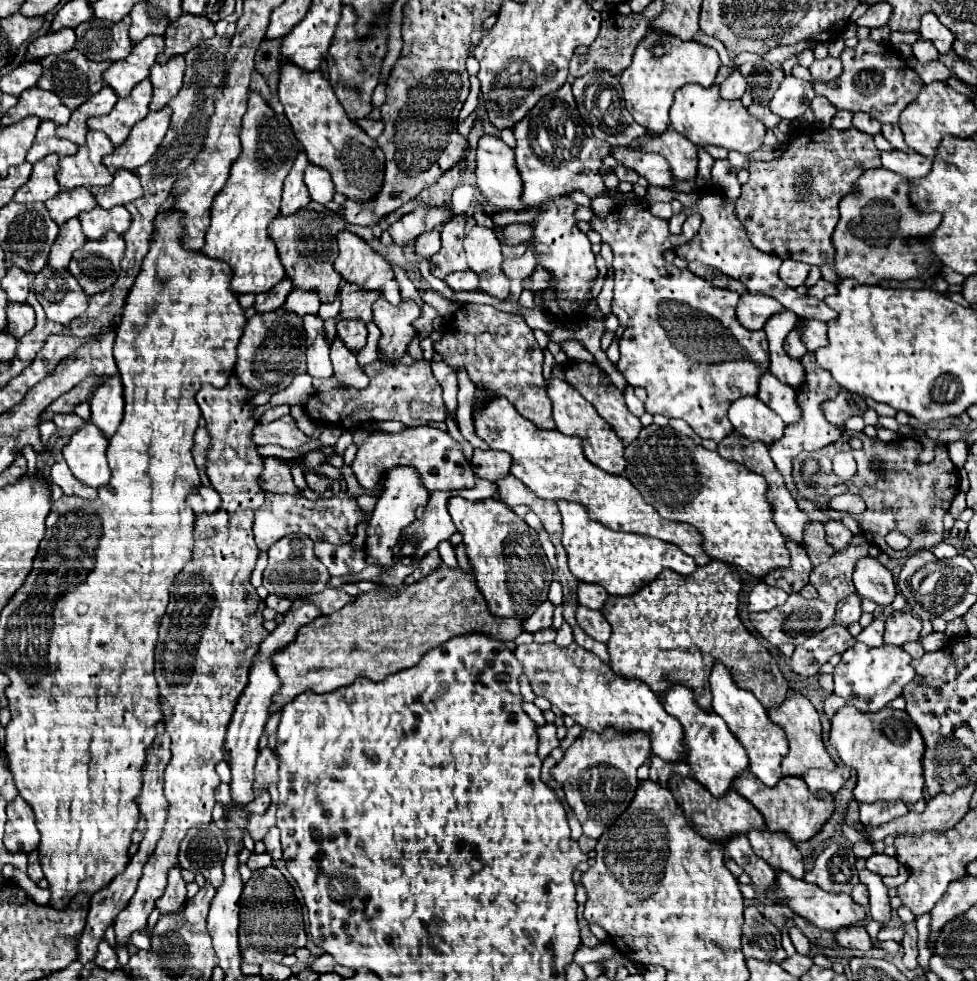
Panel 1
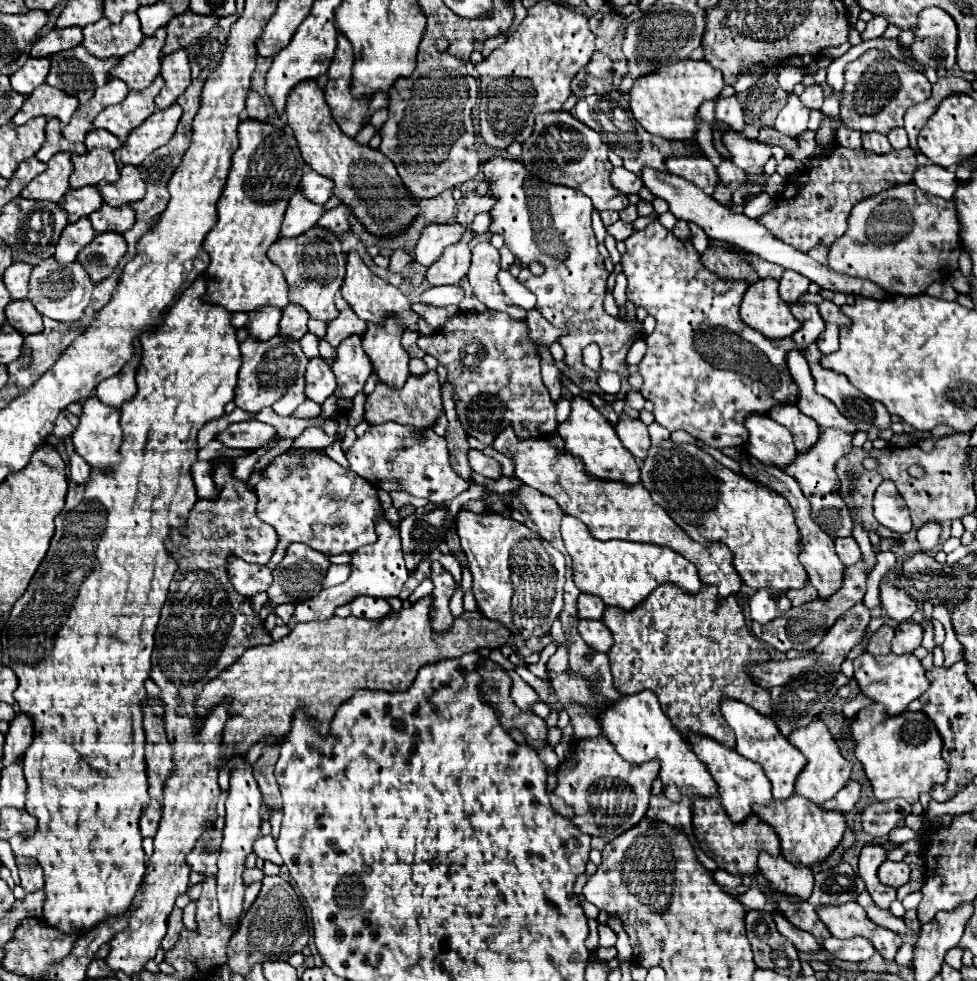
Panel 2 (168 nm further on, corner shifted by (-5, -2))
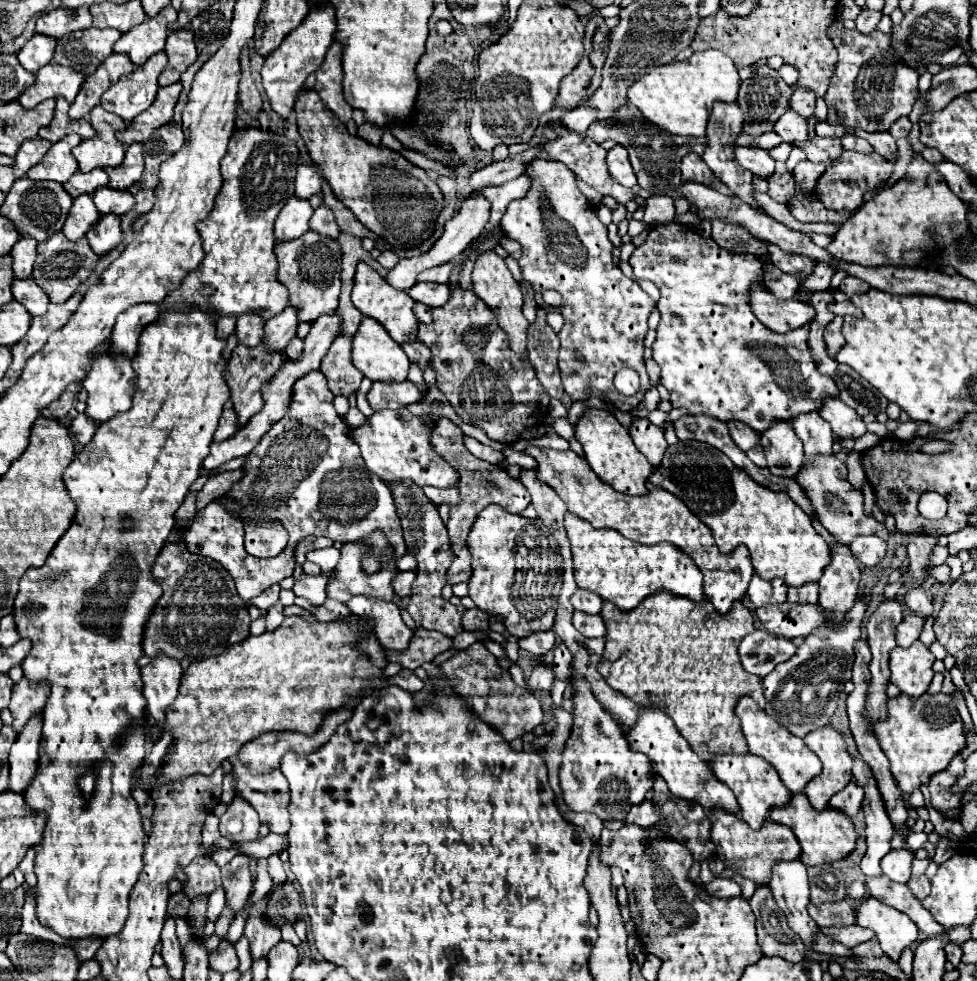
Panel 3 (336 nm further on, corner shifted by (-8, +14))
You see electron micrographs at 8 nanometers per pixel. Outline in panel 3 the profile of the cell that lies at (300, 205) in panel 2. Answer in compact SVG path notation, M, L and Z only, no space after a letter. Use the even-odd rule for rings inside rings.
M292 196L280 210L280 216L276 218L274 224L276 242L290 242L308 232L308 220L312 212L314 210L310 208L308 200L296 200L296 196Z

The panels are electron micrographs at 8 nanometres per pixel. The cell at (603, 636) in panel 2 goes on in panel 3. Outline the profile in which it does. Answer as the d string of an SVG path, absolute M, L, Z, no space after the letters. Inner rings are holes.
M574 612L574 618L572 618L572 624L574 628L584 634L586 638L600 638L606 634L606 626L604 626L604 620L600 614L596 616L588 616L584 612Z

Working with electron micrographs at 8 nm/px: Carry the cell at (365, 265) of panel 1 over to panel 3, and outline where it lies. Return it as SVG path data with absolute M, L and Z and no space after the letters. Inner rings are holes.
M360 262L358 264L358 270L356 270L356 276L354 276L354 290L352 290L352 302L354 306L364 314L364 316L370 316L374 320L378 320L386 332L390 334L390 338L396 342L396 344L404 344L404 342L414 342L416 340L416 328L418 328L418 320L412 312L412 306L414 306L414 300L406 294L406 292L400 292L392 286L388 286L388 282L384 282L384 278L374 272L368 264Z

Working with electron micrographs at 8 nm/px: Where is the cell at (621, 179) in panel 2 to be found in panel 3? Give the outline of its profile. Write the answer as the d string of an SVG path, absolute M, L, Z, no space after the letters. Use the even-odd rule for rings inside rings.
M616 144L612 150L608 150L606 154L606 164L608 164L608 172L612 174L612 178L626 186L626 188L634 188L636 186L636 174L630 166L628 160L628 150L620 144Z

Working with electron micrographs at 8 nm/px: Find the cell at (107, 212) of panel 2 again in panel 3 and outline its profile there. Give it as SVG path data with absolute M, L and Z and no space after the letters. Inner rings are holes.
M108 186L98 188L92 198L94 198L94 204L96 204L100 214L112 212L112 214L118 214L118 216L128 212L136 202L134 196L128 190L114 190L114 188L108 188Z

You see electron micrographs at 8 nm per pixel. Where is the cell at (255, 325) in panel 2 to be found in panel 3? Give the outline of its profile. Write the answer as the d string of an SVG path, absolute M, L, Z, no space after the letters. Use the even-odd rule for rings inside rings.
M244 314L236 320L234 334L238 338L238 344L244 344L248 348L258 346L262 342L262 336L264 336L264 320L260 320L260 316Z

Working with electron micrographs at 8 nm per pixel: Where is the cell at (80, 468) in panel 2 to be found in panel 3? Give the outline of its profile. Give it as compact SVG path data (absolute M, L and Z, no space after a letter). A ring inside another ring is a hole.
M78 414L74 420L72 420L72 426L70 426L72 434L76 436L76 442L78 444L88 444L94 436L94 430L96 430L96 420L88 418L88 414Z

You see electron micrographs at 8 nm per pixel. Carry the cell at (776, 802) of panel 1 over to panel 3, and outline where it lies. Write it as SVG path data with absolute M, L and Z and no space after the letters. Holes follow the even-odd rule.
M796 794L792 798L792 804L788 804L788 808L776 808L776 812L772 812L770 818L776 824L788 826L796 834L796 838L800 840L800 846L802 846L800 860L806 866L818 866L818 864L830 864L836 860L844 860L856 848L858 836L854 832L852 820L848 820L848 816L844 816L842 812L836 812L834 808L816 812L804 794Z

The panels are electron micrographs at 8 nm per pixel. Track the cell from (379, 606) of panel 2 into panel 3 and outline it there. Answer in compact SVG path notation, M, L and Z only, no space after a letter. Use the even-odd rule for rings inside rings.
M354 596L348 602L348 608L362 618L370 618L374 624L374 636L392 652L404 652L412 640L412 630L402 622L400 608L396 604L368 600L366 596Z

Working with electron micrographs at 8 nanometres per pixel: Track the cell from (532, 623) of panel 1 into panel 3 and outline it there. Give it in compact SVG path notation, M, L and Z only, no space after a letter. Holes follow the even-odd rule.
M552 630L548 632L534 632L532 636L526 636L524 640L518 640L518 646L530 654L544 656L548 654L556 644L556 634Z

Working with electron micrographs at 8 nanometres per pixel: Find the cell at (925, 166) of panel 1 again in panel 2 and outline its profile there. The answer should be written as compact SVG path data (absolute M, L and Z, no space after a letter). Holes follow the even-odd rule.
M927 164L927 166L917 166L913 172L913 182L923 190L933 196L941 196L945 200L953 198L955 192L955 172L941 168L937 164Z

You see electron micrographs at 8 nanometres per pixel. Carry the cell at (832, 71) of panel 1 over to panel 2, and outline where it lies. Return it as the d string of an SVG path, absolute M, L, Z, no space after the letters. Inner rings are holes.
M813 84L813 86L807 86L805 92L801 94L801 100L805 100L805 104L809 104L809 108L815 108L819 110L821 104L823 104L823 86L821 84Z

